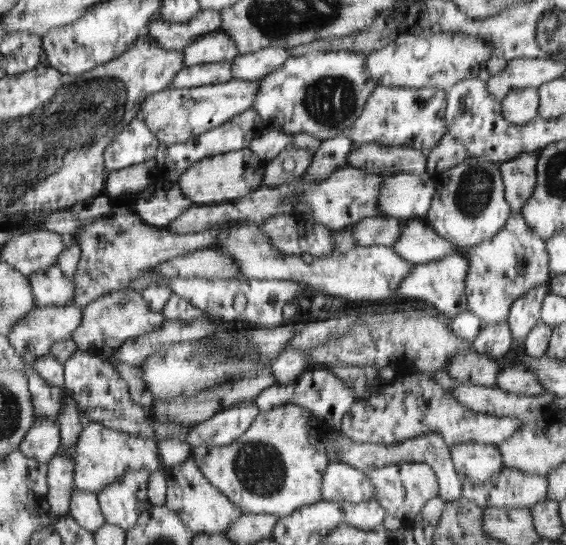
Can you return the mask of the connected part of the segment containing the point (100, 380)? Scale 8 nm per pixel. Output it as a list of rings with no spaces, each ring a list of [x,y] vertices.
[[[76,349],[64,365],[65,387],[76,400],[83,423],[102,423],[111,429],[121,430],[133,436],[152,438],[156,442],[166,437],[178,437],[180,441],[187,441],[190,429],[196,425],[150,420],[146,408],[130,397],[126,380],[121,379],[114,367],[101,356]]]

